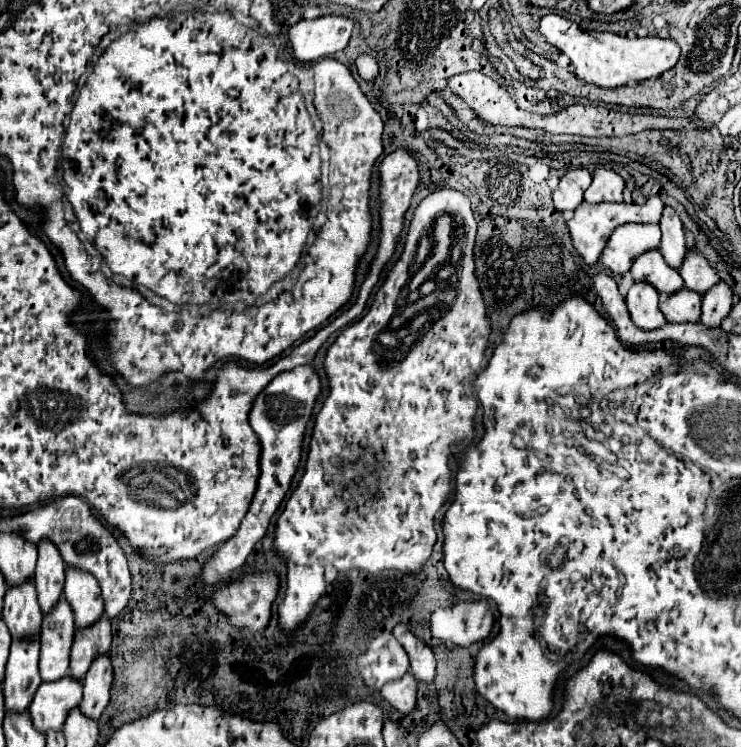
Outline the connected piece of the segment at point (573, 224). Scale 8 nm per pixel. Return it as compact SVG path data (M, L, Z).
M648 196L644 204L626 204L626 202L600 202L600 204L588 204L588 202L582 202L576 210L574 210L574 216L566 222L568 228L570 228L570 234L572 234L572 244L574 248L580 252L580 256L584 258L586 264L594 264L598 260L598 256L602 254L610 234L614 232L614 228L618 228L620 224L626 224L626 222L642 222L642 224L650 224L650 222L658 222L660 214L662 214L662 200L660 196Z

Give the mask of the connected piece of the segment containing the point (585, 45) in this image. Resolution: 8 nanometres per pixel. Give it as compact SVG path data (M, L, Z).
M558 14L544 16L540 22L540 32L552 46L556 46L572 60L578 78L584 78L584 82L604 88L618 88L628 84L630 80L656 78L666 70L674 68L680 58L680 46L672 38L628 38L626 34L614 32L588 32L576 26L576 22Z

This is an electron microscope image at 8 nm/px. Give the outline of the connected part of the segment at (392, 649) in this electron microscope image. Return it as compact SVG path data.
M380 632L368 646L366 654L362 654L358 658L358 670L364 678L364 682L372 688L382 688L386 682L394 680L394 678L402 678L402 674L406 674L410 670L410 662L408 662L408 654L402 648L402 644L394 638L392 632Z

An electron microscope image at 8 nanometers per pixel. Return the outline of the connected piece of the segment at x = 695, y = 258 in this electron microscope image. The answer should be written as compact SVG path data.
M692 248L686 252L682 266L680 266L680 276L686 288L696 290L700 294L704 294L710 286L714 286L714 282L720 280L716 270L708 264L708 260L698 248Z

